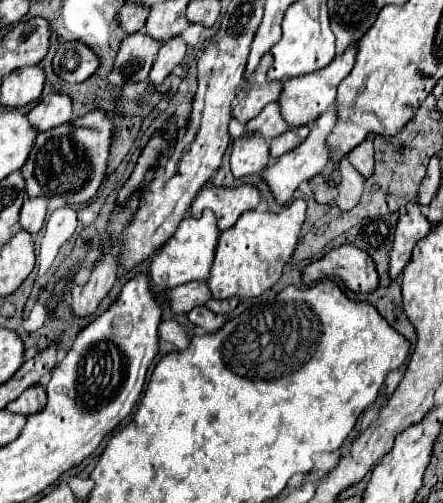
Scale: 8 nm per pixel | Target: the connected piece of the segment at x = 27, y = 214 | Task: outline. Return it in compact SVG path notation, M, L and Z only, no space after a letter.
M30 197L24 201L20 211L20 227L36 235L44 225L44 217L46 217L46 197Z

